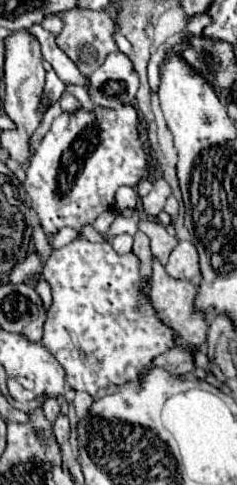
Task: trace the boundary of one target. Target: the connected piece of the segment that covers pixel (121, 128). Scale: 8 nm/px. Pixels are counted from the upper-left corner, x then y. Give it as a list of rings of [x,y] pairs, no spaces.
[[[121,105],[117,109],[95,107],[93,111],[77,109],[73,113],[63,111],[31,157],[25,189],[43,231],[51,237],[63,225],[79,229],[85,223],[93,223],[105,209],[113,209],[117,189],[121,185],[135,187],[145,171],[147,155],[139,139],[139,115],[133,105]]]

